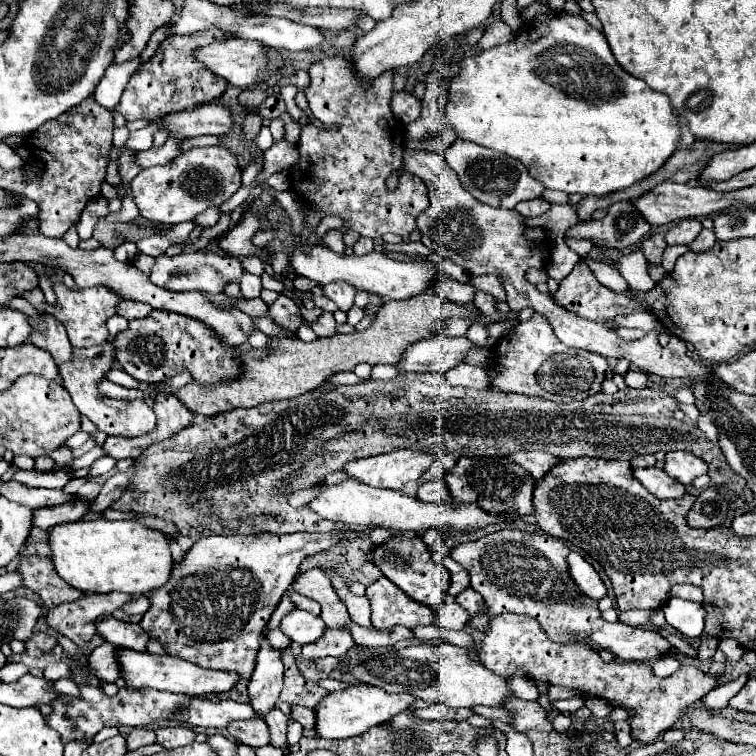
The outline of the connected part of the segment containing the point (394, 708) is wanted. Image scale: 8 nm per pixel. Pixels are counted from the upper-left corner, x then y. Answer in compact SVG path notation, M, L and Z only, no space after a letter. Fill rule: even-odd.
M351 685L345 691L335 691L329 693L327 697L323 697L323 701L319 701L317 705L317 735L325 737L325 739L347 739L347 737L355 737L359 733L365 733L367 729L371 729L373 725L379 725L403 711L413 709L415 697L411 693L399 693L399 695L391 695L391 693L383 693L383 689L375 689L371 685Z

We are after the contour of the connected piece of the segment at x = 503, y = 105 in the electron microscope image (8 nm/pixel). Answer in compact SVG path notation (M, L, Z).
M561 11L561 13L555 13L553 17L547 17L547 21L531 21L531 27L525 23L511 41L485 49L473 57L465 57L459 63L459 67L461 67L459 75L453 77L451 85L449 85L449 101L445 105L445 115L443 115L445 125L451 127L457 133L457 137L463 141L471 141L481 147L487 147L487 149L493 149L493 151L519 159L529 169L531 177L541 181L547 189L559 189L565 193L581 193L581 195L607 195L613 191L621 191L621 189L627 189L633 183L645 179L647 175L655 173L671 157L671 153L679 147L679 119L671 111L669 97L659 91L649 89L649 85L645 81L625 73L617 65L603 33L599 29L591 27L581 15L571 15L567 11Z

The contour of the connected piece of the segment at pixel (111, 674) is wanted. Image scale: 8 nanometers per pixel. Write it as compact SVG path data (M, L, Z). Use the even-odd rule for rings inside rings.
M103 643L97 649L93 649L87 659L85 671L89 671L93 677L105 683L115 679L115 675L119 675L119 667L115 667L115 649L117 647L111 643Z

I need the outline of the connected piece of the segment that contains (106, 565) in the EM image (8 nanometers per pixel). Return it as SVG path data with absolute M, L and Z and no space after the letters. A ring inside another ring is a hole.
M75 521L55 525L49 535L51 559L61 579L87 593L127 593L139 595L167 583L173 569L171 541L137 521Z

